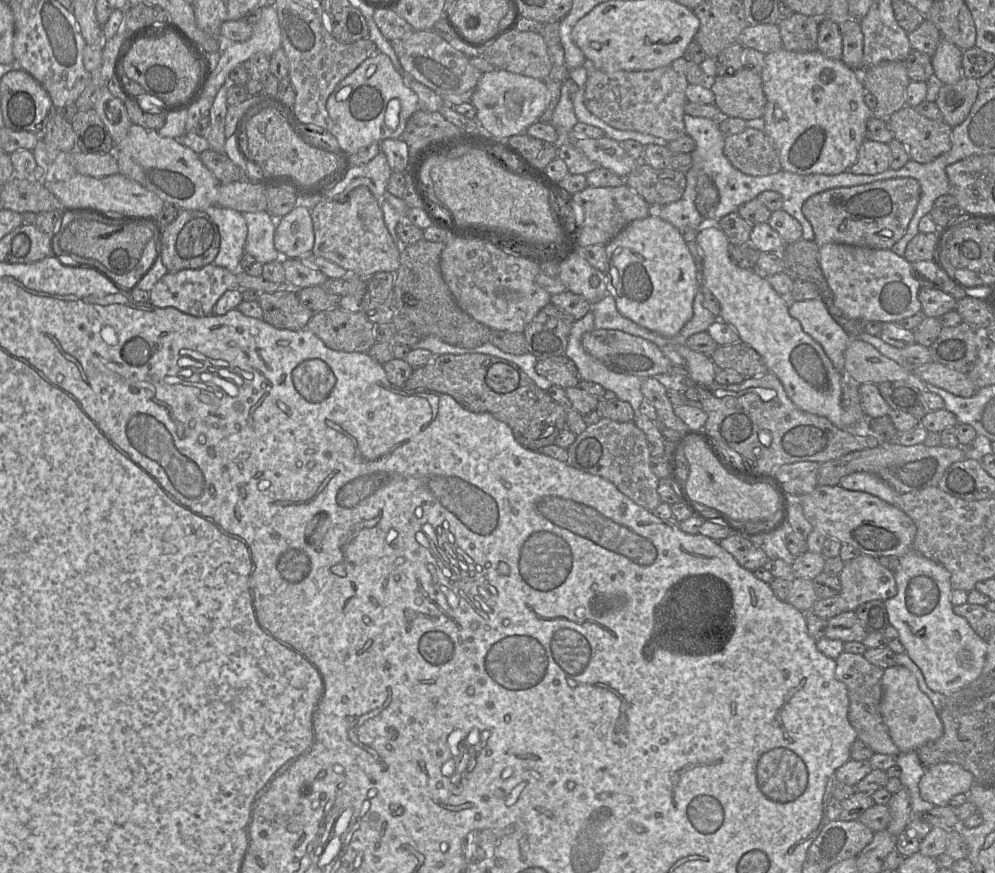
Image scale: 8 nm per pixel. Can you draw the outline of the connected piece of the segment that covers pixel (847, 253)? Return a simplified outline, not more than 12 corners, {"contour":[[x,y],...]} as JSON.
{"contour":[[829,243],[819,262],[847,316],[922,314],[912,263],[891,249]]}

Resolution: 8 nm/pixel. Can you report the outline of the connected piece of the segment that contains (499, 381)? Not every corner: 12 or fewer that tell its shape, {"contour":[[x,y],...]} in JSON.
{"contour":[[441,354],[404,387],[453,397],[506,423],[532,451],[554,444],[568,407],[515,363]]}

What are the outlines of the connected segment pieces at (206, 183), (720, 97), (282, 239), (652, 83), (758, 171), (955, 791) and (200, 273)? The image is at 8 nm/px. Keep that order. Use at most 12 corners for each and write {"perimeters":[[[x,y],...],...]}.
{"perimeters":[[[132,124],[119,174],[167,205],[216,205],[219,180],[197,153]],[[743,68],[708,85],[721,116],[764,116],[760,74]],[[296,205],[276,219],[282,258],[312,253],[310,209]],[[682,56],[609,72],[586,59],[585,105],[614,128],[686,134]],[[763,130],[727,135],[724,155],[750,176],[782,170]],[[960,765],[926,768],[919,781],[923,800],[944,807],[969,794],[973,775]],[[211,263],[168,272],[149,302],[191,316],[213,314],[236,274]]]}

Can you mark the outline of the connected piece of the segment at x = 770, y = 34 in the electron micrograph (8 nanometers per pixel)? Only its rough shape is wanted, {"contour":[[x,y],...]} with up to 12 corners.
{"contour":[[777,24],[749,25],[738,42],[768,54],[783,48]]}

